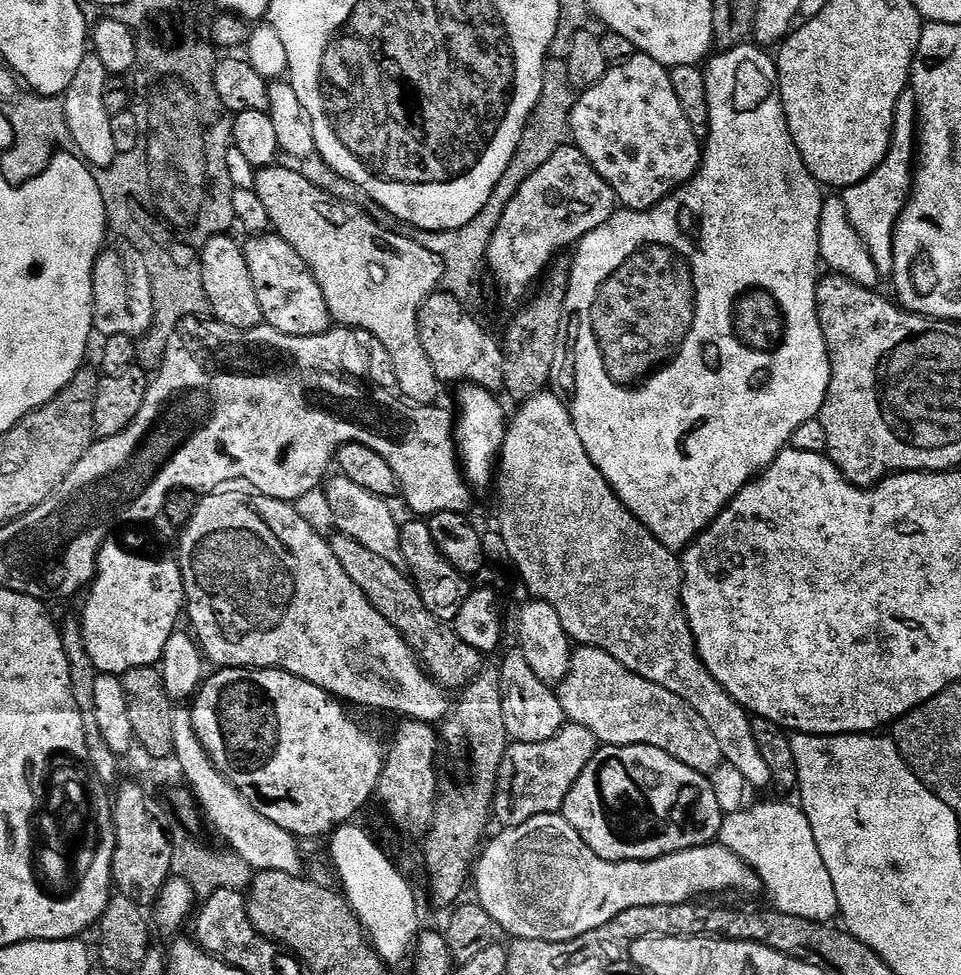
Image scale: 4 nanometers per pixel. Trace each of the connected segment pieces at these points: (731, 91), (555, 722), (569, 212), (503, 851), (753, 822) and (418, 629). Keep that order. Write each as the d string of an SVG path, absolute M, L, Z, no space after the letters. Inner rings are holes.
M739 42L725 47L721 56L713 55L707 61L704 77L706 78L706 94L708 95L708 134L706 143L702 148L700 157L700 167L697 168L691 180L681 183L679 187L668 193L659 202L653 203L649 212L636 212L640 210L624 210L628 212L613 211L605 224L600 224L597 228L592 228L580 240L580 245L576 248L576 257L570 263L568 274L568 285L572 288L572 296L565 294L568 308L576 308L576 324L580 324L580 348L576 348L576 414L572 417L574 426L580 424L578 436L582 438L582 446L590 454L590 458L600 468L600 473L607 478L608 484L616 491L619 498L626 507L636 516L636 519L648 527L666 547L673 550L680 550L685 547L707 525L720 515L720 509L727 505L728 501L753 479L761 470L768 467L776 459L776 453L781 451L789 443L792 431L799 426L803 420L819 417L820 408L826 398L826 390L830 386L830 358L828 357L828 347L822 334L820 319L816 313L816 286L818 275L816 276L816 264L818 265L819 250L819 218L822 214L824 196L820 188L816 185L817 177L806 166L798 146L788 129L786 114L784 113L784 103L780 101L778 91L778 73L776 71L776 61L770 55L767 56L765 49L756 42Z
M514 650L499 665L500 689L504 695L502 710L506 718L506 730L509 737L517 741L548 740L556 735L566 723L566 715L557 693L544 683L538 674L530 668L520 650Z
M563 146L557 149L552 157L532 170L521 183L520 188L507 200L489 240L486 264L487 267L492 267L492 272L496 275L497 282L504 287L505 294L512 300L518 299L519 296L527 297L528 287L536 279L539 281L553 263L552 255L563 246L564 235L571 230L572 223L590 215L595 208L611 209L612 200L614 201L612 185L601 178L598 170L594 170L592 163L575 146Z
M543 812L521 825L497 831L497 836L483 845L474 864L474 884L476 880L476 892L480 895L477 896L478 902L488 911L493 925L501 924L516 938L546 940L560 938L556 936L583 938L595 933L595 928L603 929L609 920L614 919L617 912L608 912L608 904L612 904L612 900L604 900L608 892L616 892L616 872L608 872L608 868L624 868L624 860L598 855L581 838L578 830L573 830L572 836L568 836L569 826L570 822L564 815ZM588 864L604 864L604 868L596 868L596 872L592 872Z
M760 802L749 806L725 813L719 834L721 843L727 844L732 852L747 861L762 884L767 880L820 880L820 868L826 868L826 864L822 860L822 854L816 856L818 844L803 809L799 805L792 806L784 802Z
M345 531L337 533L336 537L331 537L330 543L338 562L342 562L342 570L350 574L368 601L399 630L412 647L417 648L421 663L441 685L448 688L463 685L480 671L484 664L481 652L461 639L451 623L446 624L436 618L437 613L426 606L416 585L397 565L386 562L386 558L374 554L374 550L368 550Z

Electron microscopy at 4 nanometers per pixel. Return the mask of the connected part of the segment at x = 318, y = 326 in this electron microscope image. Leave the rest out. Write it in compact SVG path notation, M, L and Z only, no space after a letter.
M256 234L251 237L252 241L247 241L244 244L244 253L246 254L246 262L250 266L250 278L254 278L254 290L258 293L258 306L260 307L260 315L268 324L275 327L280 332L285 332L292 336L317 336L329 331L328 324L330 325L330 317L328 314L328 306L326 304L326 298L324 297L324 291L322 286L316 280L316 275L312 273L308 263L304 261L304 258L296 253L296 248L283 240L280 236L275 234Z

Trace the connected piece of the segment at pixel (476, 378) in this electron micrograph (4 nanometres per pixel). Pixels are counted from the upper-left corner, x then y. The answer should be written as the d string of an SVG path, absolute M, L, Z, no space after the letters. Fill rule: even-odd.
M447 290L433 291L420 308L422 344L441 382L461 376L464 382L479 384L482 388L503 389L503 350L497 337L495 340L476 320L477 317L467 312Z

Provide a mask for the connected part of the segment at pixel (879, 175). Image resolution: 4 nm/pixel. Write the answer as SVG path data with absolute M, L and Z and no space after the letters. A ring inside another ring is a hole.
M900 148L896 152L888 152L884 159L865 178L850 187L840 197L844 201L848 218L860 233L877 268L879 275L888 276L892 273L892 235L895 227L888 220L898 220L904 202L896 200L896 180L904 176L904 185L911 187L911 175L900 172ZM896 204L896 208L892 208Z

